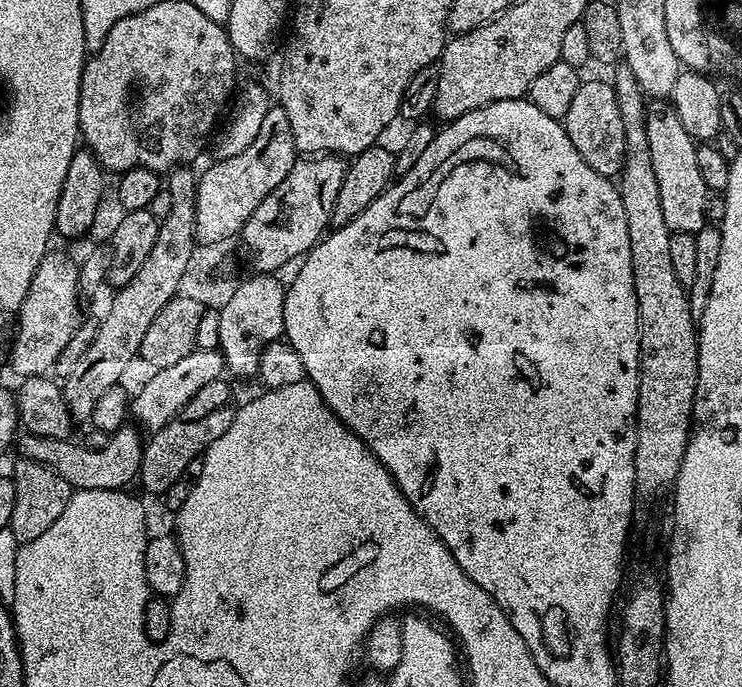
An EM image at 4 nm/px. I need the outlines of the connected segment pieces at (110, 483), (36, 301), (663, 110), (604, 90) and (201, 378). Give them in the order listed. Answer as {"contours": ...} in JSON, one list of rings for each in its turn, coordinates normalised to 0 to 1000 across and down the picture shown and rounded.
{"contours":[[[[168,620],[159,627],[150,630],[147,643],[136,654],[124,656],[106,655],[97,648],[96,639],[74,640],[73,638],[57,638],[55,635],[34,633],[26,642],[27,652],[34,665],[40,670],[57,670],[67,684],[80,687],[84,696],[98,713],[109,710],[111,713],[163,713],[174,709],[177,699],[182,700],[189,690],[189,674],[194,659],[195,642],[189,640],[190,630],[177,620]]],[[[67,364],[57,376],[40,410],[40,422],[27,447],[24,476],[13,496],[13,525],[23,549],[58,547],[74,537],[78,515],[84,515],[89,498],[94,498],[100,480],[105,480],[108,473],[108,435],[111,426],[104,380],[97,380],[86,367]]],[[[884,143],[872,153],[868,172],[871,183],[871,207],[876,218],[876,236],[881,242],[881,253],[887,258],[887,279],[892,282],[892,314],[898,317],[900,336],[941,339],[951,330],[954,320],[954,290],[957,281],[951,265],[946,265],[946,252],[941,247],[939,205],[919,183],[919,172],[906,159],[904,150],[895,143]]],[[[788,115],[779,137],[774,137],[774,148],[768,148],[768,160],[763,160],[757,179],[768,207],[774,207],[774,218],[784,224],[795,247],[806,247],[806,253],[821,259],[834,258],[846,214],[844,183],[838,183],[838,160],[833,160],[830,130],[823,121]]],[[[264,507],[251,521],[235,527],[235,533],[209,537],[205,549],[190,562],[175,582],[175,600],[179,607],[189,610],[187,622],[199,623],[201,630],[208,630],[224,614],[229,614],[283,556],[298,552],[303,546],[302,514],[295,507]]]]}

